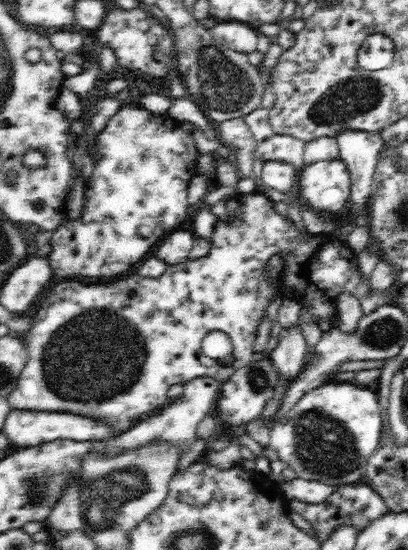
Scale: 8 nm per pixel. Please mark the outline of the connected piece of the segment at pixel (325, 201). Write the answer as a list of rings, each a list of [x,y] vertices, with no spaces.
[[[342,159],[306,164],[299,173],[300,193],[315,212],[338,212],[350,196],[351,176]]]

